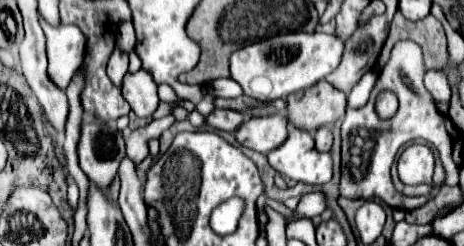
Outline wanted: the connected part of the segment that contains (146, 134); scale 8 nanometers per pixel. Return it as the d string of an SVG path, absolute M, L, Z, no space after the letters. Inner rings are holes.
M150 122L148 126L144 128L138 128L134 130L128 138L126 138L126 156L134 162L134 164L140 164L148 154L148 142L152 138L158 138L162 134L162 128L156 124L156 122Z

